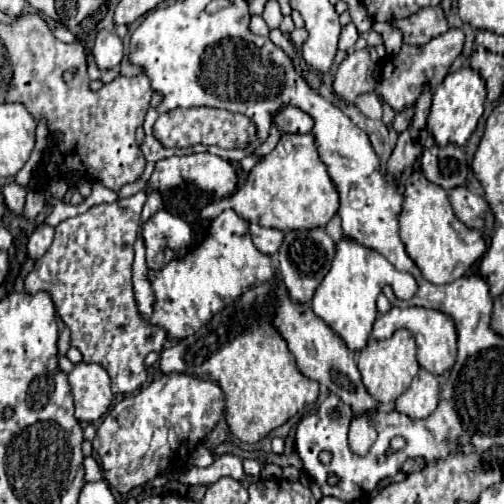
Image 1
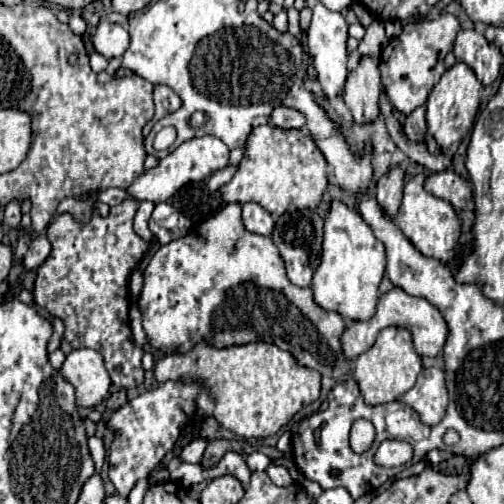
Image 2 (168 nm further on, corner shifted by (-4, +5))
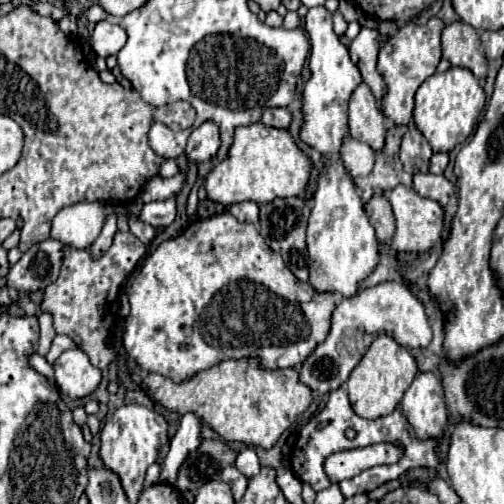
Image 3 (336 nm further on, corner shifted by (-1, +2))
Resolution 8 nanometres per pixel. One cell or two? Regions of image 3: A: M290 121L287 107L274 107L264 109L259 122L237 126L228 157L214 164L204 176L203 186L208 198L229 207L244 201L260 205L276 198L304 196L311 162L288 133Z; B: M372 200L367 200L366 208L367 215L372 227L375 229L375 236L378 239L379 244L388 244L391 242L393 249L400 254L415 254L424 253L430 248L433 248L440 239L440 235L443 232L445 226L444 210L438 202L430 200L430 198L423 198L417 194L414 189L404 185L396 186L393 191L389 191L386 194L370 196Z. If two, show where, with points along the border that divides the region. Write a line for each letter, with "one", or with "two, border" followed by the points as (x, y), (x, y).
A: two, border (260, 121), (265, 125), (286, 129)
B: two, border (386, 194), (394, 221), (394, 233), (391, 242)

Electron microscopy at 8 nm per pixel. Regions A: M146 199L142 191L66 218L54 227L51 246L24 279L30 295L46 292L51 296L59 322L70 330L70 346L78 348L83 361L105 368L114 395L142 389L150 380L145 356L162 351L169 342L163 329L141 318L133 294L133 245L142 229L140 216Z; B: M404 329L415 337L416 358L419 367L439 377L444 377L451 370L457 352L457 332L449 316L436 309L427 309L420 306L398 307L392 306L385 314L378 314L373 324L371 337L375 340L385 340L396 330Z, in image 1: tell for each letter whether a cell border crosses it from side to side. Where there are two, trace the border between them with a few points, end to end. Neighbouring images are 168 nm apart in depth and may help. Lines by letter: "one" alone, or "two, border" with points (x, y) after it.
A: one
B: one

